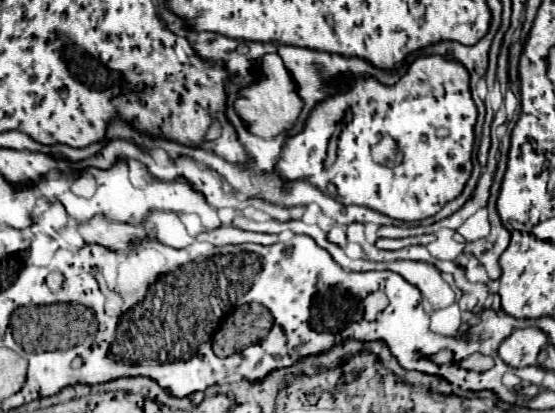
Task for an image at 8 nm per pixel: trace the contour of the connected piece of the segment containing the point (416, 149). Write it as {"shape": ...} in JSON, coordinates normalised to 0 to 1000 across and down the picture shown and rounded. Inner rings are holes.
{"shape":[[[784,131],[755,136],[737,155],[730,184],[723,184],[719,199],[708,208],[694,208],[672,184],[640,184],[632,194],[607,184],[600,203],[618,208],[625,218],[614,218],[571,247],[568,262],[557,271],[550,310],[532,329],[517,329],[510,344],[506,378],[495,397],[495,421],[514,441],[514,455],[521,455],[532,436],[550,436],[560,450],[586,465],[589,441],[600,441],[607,450],[607,479],[618,494],[665,499],[694,523],[705,523],[712,533],[730,533],[730,538],[780,523],[809,484],[831,470],[852,407],[849,397],[849,368],[856,344],[852,305],[859,291],[859,262],[845,223],[845,174],[831,150],[805,145]],[[791,310],[805,310],[809,329],[791,334],[787,329]],[[604,324],[607,324],[607,383],[596,407],[586,407],[582,392],[589,378],[589,354]],[[694,324],[701,324],[723,354],[723,368],[726,368],[723,397],[712,407],[679,397],[668,383],[668,354],[679,349]]]}

